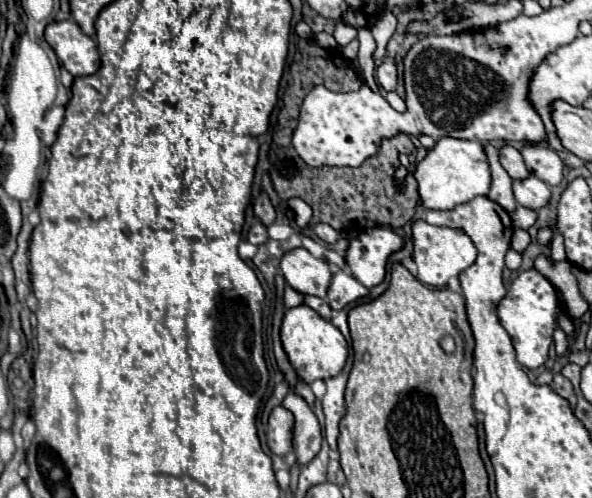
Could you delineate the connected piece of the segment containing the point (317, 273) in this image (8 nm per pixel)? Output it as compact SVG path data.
M297 247L283 255L281 271L287 283L303 295L317 295L325 299L331 283L331 265L321 257L313 257L305 247Z

